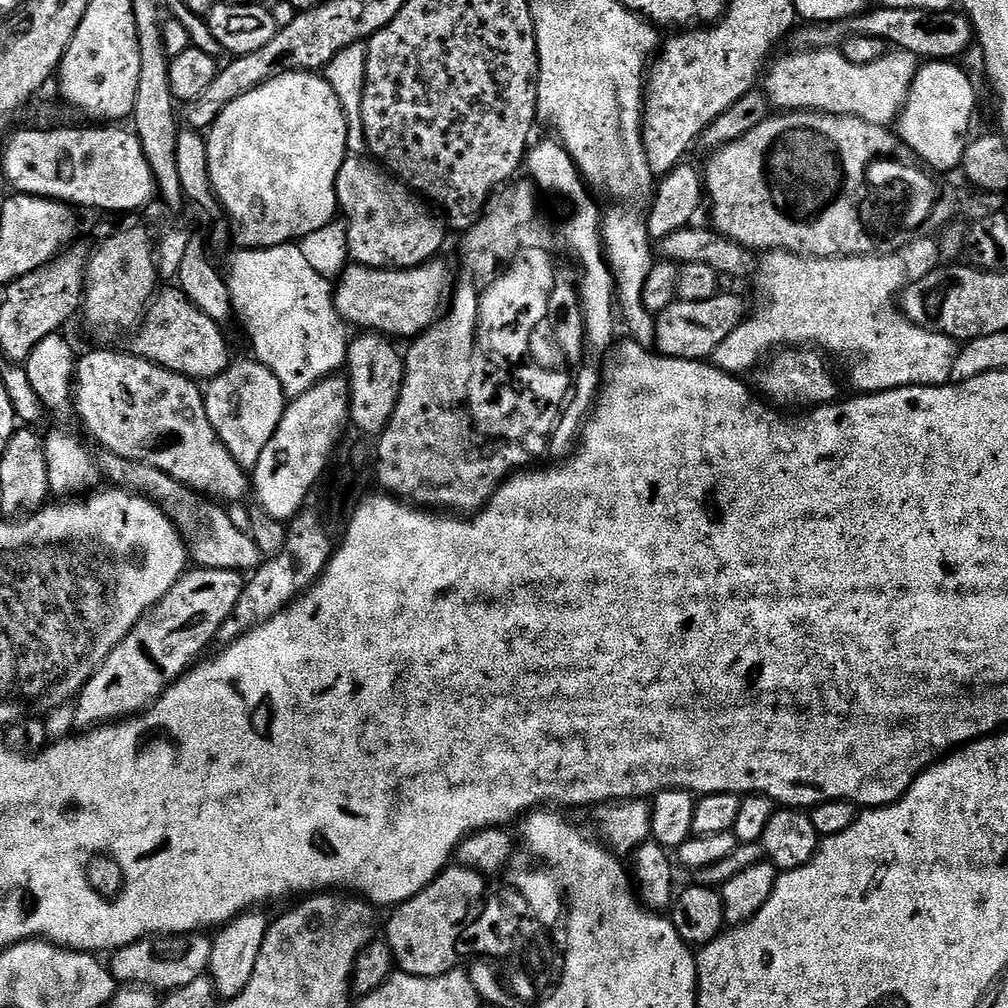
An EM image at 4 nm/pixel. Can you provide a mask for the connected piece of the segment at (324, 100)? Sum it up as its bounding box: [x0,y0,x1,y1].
[206,72,349,248]

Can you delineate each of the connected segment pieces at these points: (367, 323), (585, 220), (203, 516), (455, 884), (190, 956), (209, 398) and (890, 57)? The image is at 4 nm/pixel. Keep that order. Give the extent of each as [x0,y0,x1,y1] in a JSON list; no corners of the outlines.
[[334,258,454,338],[526,139,618,354],[95,450,264,574],[382,866,486,978],[110,932,212,994],[203,358,286,470],[766,47,918,126]]

